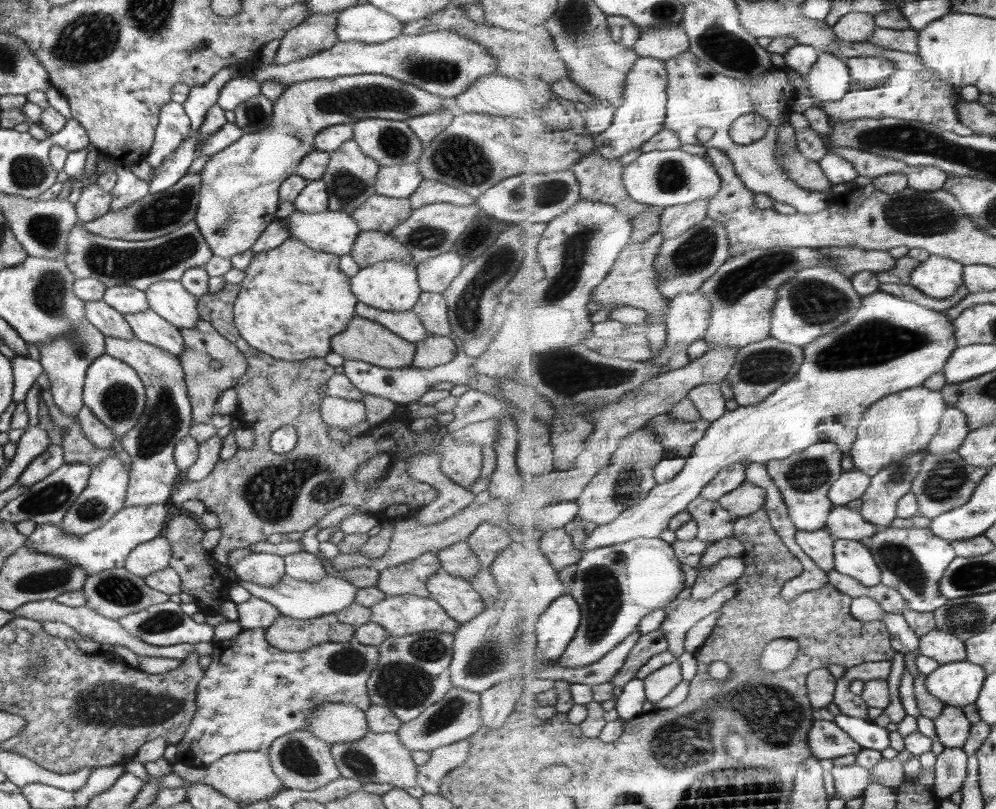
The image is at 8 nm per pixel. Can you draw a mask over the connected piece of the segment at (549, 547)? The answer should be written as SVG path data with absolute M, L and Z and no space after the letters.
M566 528L550 530L539 537L542 552L550 558L559 571L582 560L582 551L574 544Z

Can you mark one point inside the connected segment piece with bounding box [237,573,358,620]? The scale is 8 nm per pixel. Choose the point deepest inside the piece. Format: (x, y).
(294, 598)

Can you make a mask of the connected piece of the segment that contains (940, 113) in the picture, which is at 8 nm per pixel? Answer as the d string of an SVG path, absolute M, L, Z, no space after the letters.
M900 68L881 87L864 87L860 86L858 82L853 82L852 90L842 100L824 101L824 110L834 122L849 122L850 120L861 120L861 118L898 117L904 120L934 124L943 130L950 130L961 135L973 135L975 131L961 122L958 108L956 108L958 96L959 89L944 80L936 70Z

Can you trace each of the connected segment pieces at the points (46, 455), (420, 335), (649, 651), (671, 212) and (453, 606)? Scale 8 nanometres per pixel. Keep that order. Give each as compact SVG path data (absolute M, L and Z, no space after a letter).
M50 442L45 452L30 462L24 473L18 477L17 482L20 486L32 486L59 470L64 464L62 446Z
M358 301L355 306L355 314L360 318L378 322L380 326L384 326L387 330L400 336L400 338L411 342L411 344L417 344L418 341L423 340L428 334L413 309L390 312Z
M664 629L643 635L632 650L632 654L628 656L626 666L618 672L618 676L612 682L616 686L625 687L629 682L638 678L640 668L644 668L650 662L650 658L654 658L656 654L662 654L666 650L670 651L670 643Z
M702 199L685 205L674 205L665 209L661 230L666 240L674 239L689 231L694 225L705 221L710 212L712 199Z
M444 570L430 576L426 586L429 598L458 623L468 622L486 608L470 581Z

